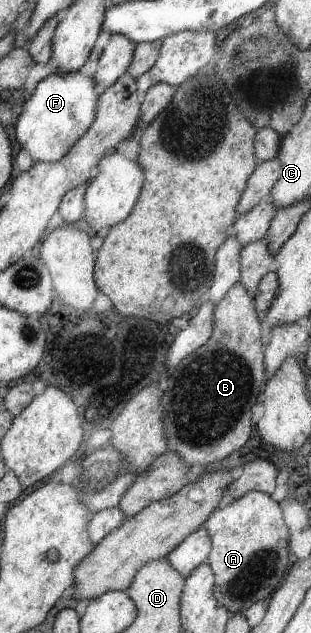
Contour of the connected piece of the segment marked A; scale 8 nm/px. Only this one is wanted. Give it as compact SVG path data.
M248 492L216 509L204 523L211 536L212 549L207 563L215 577L213 594L232 614L251 608L256 599L268 599L285 579L291 552L280 506L270 494Z

